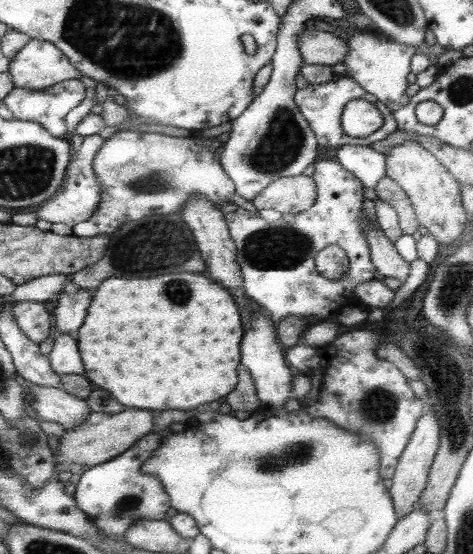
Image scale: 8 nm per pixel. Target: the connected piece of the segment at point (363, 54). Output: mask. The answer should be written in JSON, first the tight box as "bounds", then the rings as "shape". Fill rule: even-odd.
{"bounds":[337,26,419,112],"shape":[[[353,26],[345,31],[339,27],[337,29],[349,36],[348,39],[343,39],[348,47],[347,56],[343,61],[347,66],[345,76],[359,82],[367,92],[384,102],[392,112],[407,106],[412,97],[407,94],[409,88],[407,76],[412,73],[412,58],[419,49],[399,43],[377,29],[371,32]]]}

